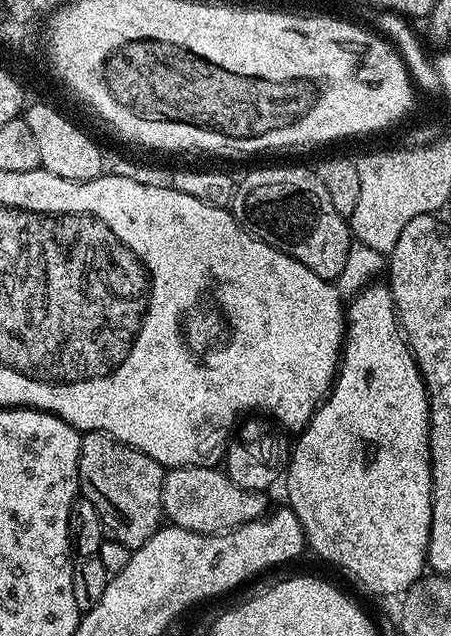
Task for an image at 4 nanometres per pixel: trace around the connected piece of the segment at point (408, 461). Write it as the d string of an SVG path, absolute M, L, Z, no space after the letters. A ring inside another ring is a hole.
M371 282L353 296L346 308L346 339L342 345L342 358L338 366L338 374L334 378L334 387L330 389L325 400L314 411L314 416L301 432L297 433L290 450L290 462L284 473L284 485L288 506L300 518L300 526L306 535L309 551L314 551L322 560L351 572L364 587L378 596L394 596L404 594L417 580L424 575L426 563L426 547L432 526L432 486L434 479L430 473L430 402L426 395L426 384L414 361L414 353L410 351L405 335L398 322L398 314L394 311L394 299L389 287L382 282Z

